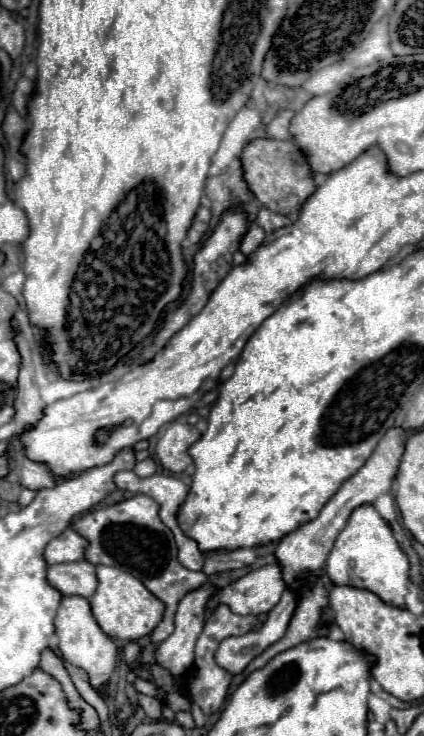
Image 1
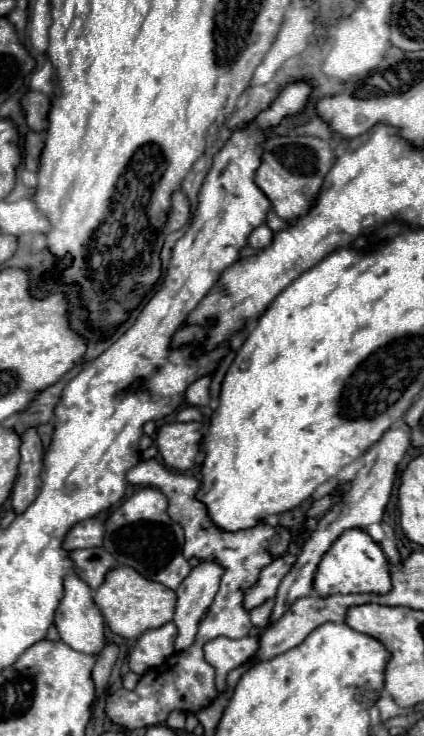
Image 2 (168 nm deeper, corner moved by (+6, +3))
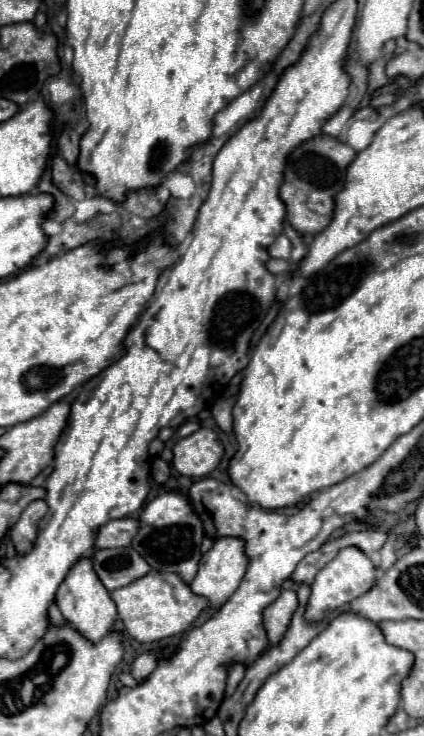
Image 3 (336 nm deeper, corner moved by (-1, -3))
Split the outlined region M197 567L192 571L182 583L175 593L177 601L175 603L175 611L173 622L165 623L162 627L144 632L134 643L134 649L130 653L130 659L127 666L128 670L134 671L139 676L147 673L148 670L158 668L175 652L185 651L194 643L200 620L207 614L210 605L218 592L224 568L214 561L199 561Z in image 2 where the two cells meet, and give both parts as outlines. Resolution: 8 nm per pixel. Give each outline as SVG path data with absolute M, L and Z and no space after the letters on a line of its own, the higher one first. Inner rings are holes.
M199 561L197 567L192 568L192 571L182 583L175 593L177 601L175 603L175 611L173 623L177 627L177 635L173 643L175 652L185 651L194 643L200 620L207 614L210 605L218 592L224 568L214 561Z
M173 622L144 632L134 641L136 645L130 653L128 659L130 666L127 666L127 669L141 676L148 670L164 664L175 653L173 646L175 635L177 627Z

